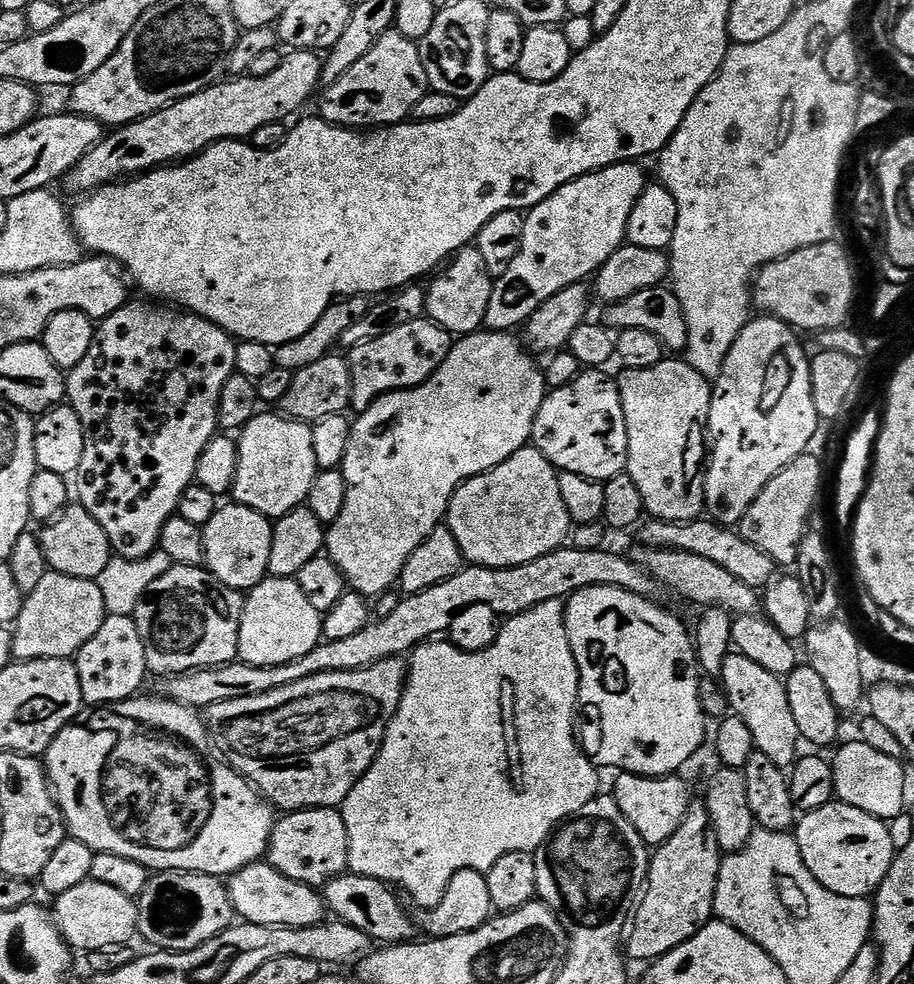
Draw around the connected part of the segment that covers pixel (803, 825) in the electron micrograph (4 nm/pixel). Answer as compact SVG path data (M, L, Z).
M833 802L813 812L805 812L796 821L794 835L798 842L798 850L802 850L802 862L834 894L842 894L850 898L871 897L880 883L886 878L892 861L898 851L890 842L890 830L885 821L866 814L866 810L858 810L858 806Z

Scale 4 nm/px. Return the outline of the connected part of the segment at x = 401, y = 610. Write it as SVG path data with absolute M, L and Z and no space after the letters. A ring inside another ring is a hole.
M561 546L550 554L542 554L542 558L534 558L534 562L526 562L522 566L514 566L513 568L468 566L463 572L454 574L454 578L450 578L438 586L430 586L430 590L422 590L413 596L405 595L401 599L400 605L389 617L370 622L362 630L358 630L358 634L353 634L350 638L324 640L317 644L314 650L310 650L310 654L302 654L302 658L294 658L294 662L286 662L282 666L254 666L243 662L233 662L217 668L199 668L196 672L185 672L182 676L167 677L163 681L163 695L187 708L206 710L218 702L230 702L234 698L250 698L254 694L266 694L269 690L278 690L278 686L290 686L294 682L302 682L302 678L310 678L314 674L349 672L359 668L368 668L382 660L400 658L411 653L419 645L435 641L437 637L447 638L464 652L489 648L495 642L496 636L500 632L500 625L505 618L522 614L542 602L564 600L573 596L578 590L586 590L594 586L614 586L639 596L655 597L658 585L651 574L645 572L627 555L624 555L625 557L619 556L616 552L608 551L604 548L578 550L571 546Z

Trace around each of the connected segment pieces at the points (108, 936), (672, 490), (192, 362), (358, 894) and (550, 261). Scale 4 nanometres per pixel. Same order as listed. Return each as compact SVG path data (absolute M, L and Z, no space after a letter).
M90 878L74 886L74 890L66 890L66 894L55 897L53 904L56 905L51 905L50 915L56 921L56 928L68 943L69 949L77 953L87 954L102 950L105 946L128 944L131 936L137 935L136 900L122 894L122 890L114 890L114 886L106 886L106 882Z
M665 358L654 366L646 366L646 370L634 370L624 368L618 376L620 385L620 397L622 398L622 410L626 414L626 430L628 431L628 467L626 474L634 478L634 486L638 486L638 491L642 493L644 511L649 517L657 520L667 520L670 524L687 524L689 520L701 519L704 507L704 477L702 473L706 468L706 429L708 427L708 415L712 405L713 381L707 380L694 366L688 364L684 358Z
M129 302L124 307L119 308L114 314L110 314L105 320L96 324L96 337L94 342L90 342L90 350L86 353L86 358L82 358L82 362L78 362L78 366L74 366L66 376L66 400L71 408L76 411L78 418L84 427L84 449L82 450L82 466L78 466L74 477L74 496L78 499L79 507L85 508L94 518L94 522L98 522L98 526L102 526L102 530L106 530L106 538L110 542L113 553L117 556L125 556L127 560L141 560L150 555L151 552L157 551L160 543L160 535L162 534L162 526L166 526L166 522L176 515L176 507L182 498L182 494L190 487L196 478L196 463L198 458L202 458L202 450L206 450L206 446L212 441L213 436L218 432L218 421L216 419L216 411L218 410L218 398L222 394L222 386L226 386L228 379L236 372L236 346L237 341L229 336L223 328L219 328L216 324L204 320L200 316L194 316L187 310L173 310L168 306L160 306L164 308L155 308L152 304L135 304Z
M351 874L336 876L323 885L322 895L327 911L335 919L362 930L362 934L381 945L406 944L415 937L412 935L417 935L413 917L400 905L401 897L381 880Z
M636 162L615 164L571 180L525 215L522 246L492 285L484 319L491 331L519 329L546 298L554 298L558 290L595 277L610 254L625 243L630 210L634 210L634 202L638 202L646 186L640 167Z

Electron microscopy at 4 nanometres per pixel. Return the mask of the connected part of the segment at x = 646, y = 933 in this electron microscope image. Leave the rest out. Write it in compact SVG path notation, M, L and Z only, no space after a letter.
M703 802L688 805L682 826L670 834L665 844L651 853L648 862L648 884L644 887L644 901L638 906L636 917L626 933L626 956L629 961L655 962L670 950L682 946L714 916L714 898L722 853L708 808Z

